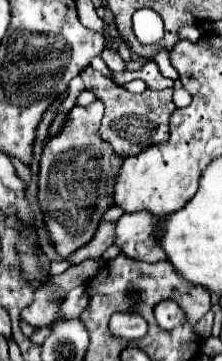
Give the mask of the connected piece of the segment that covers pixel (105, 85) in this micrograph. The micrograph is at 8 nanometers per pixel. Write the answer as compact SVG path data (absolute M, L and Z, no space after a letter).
M88 68L82 74L82 80L86 82L86 88L92 90L98 100L102 100L106 104L106 114L100 126L100 136L110 142L114 146L114 150L128 158L128 156L136 156L140 154L140 150L152 146L152 144L160 144L168 138L168 120L170 114L174 112L174 102L172 102L172 88L168 90L146 90L144 94L132 94L126 88L114 84L112 80L108 80L106 76L102 76L98 70Z

